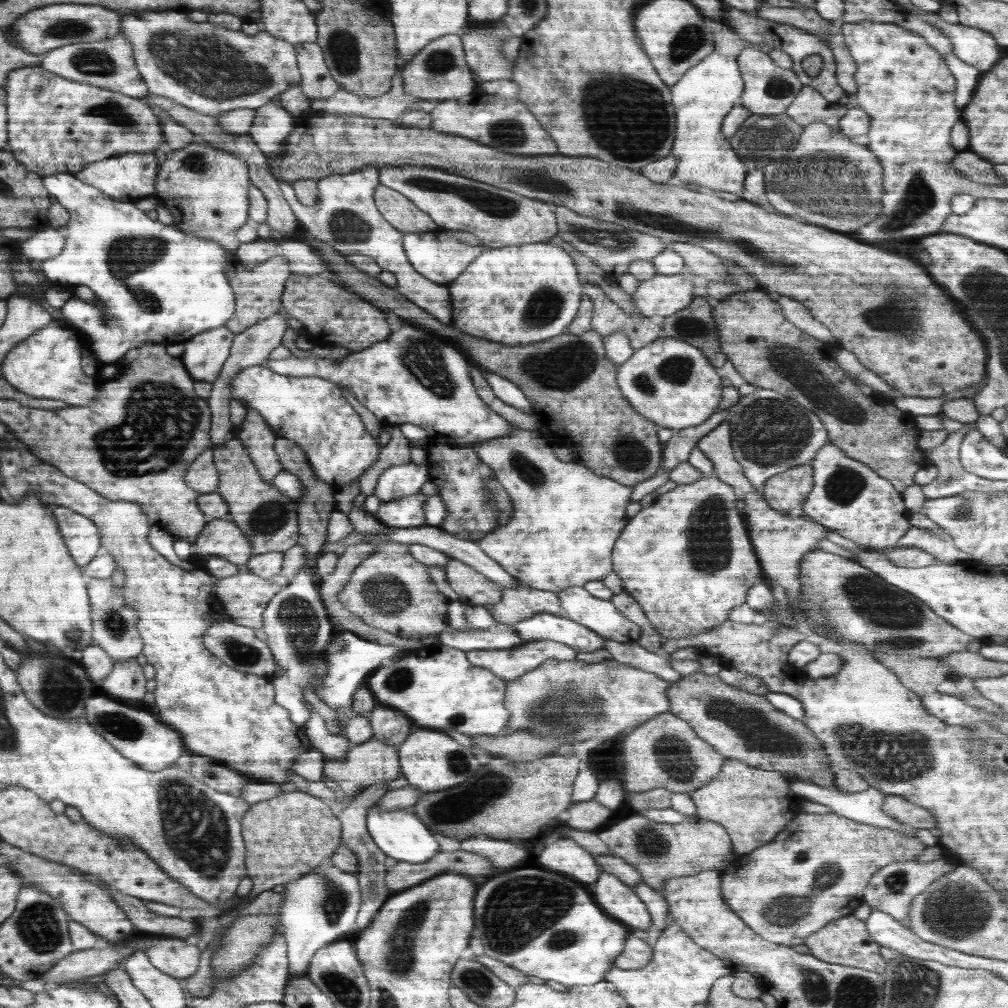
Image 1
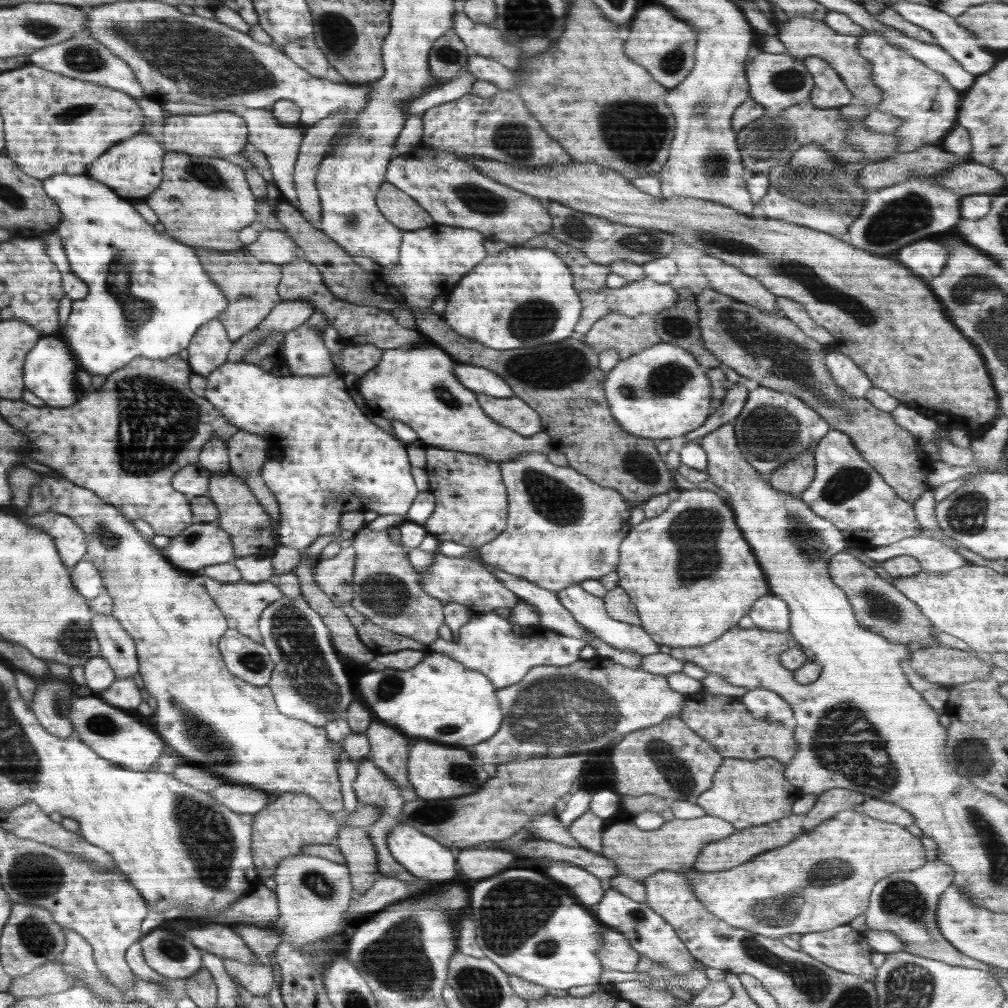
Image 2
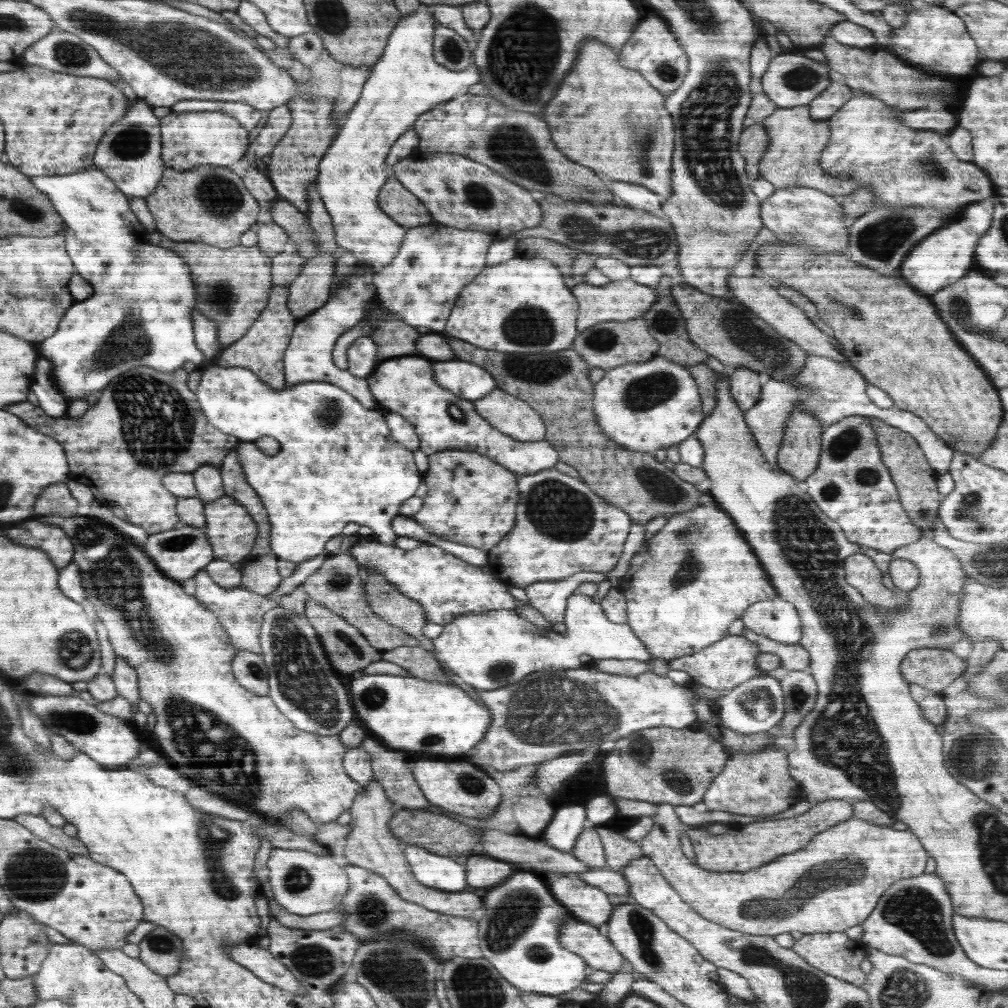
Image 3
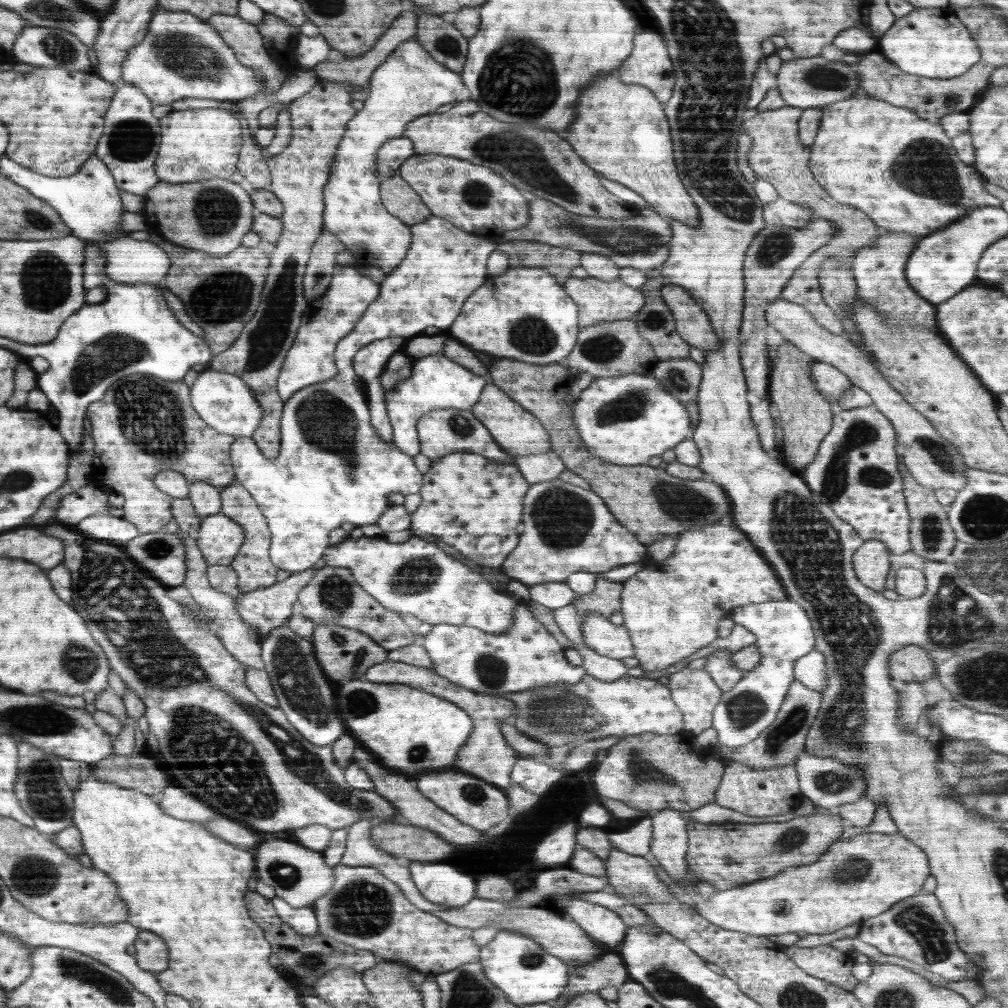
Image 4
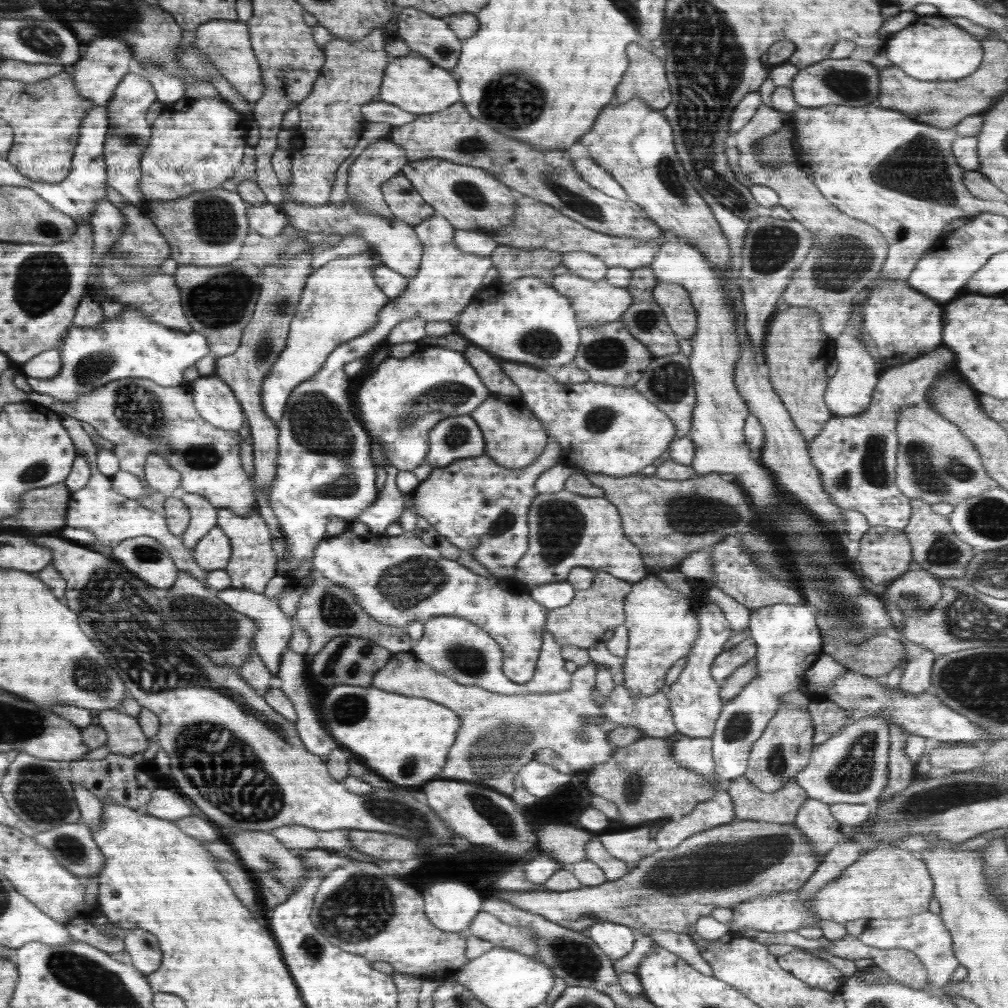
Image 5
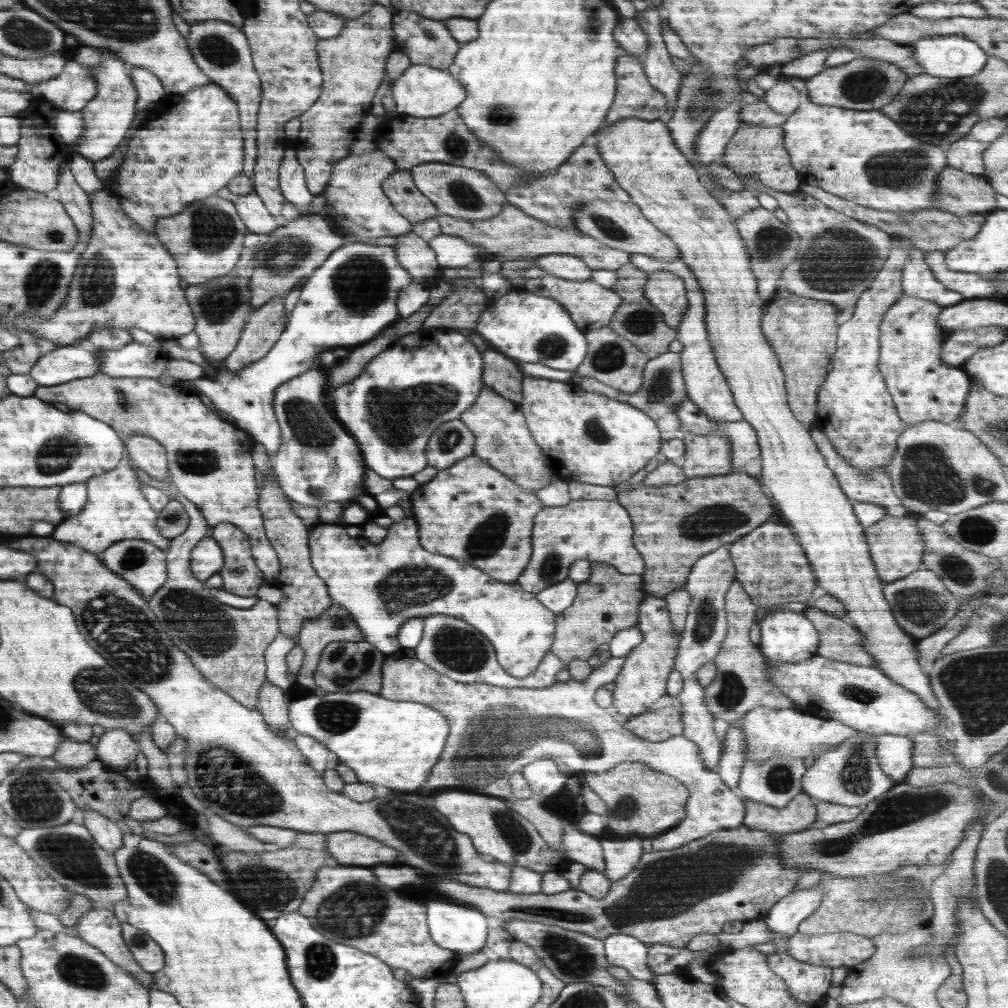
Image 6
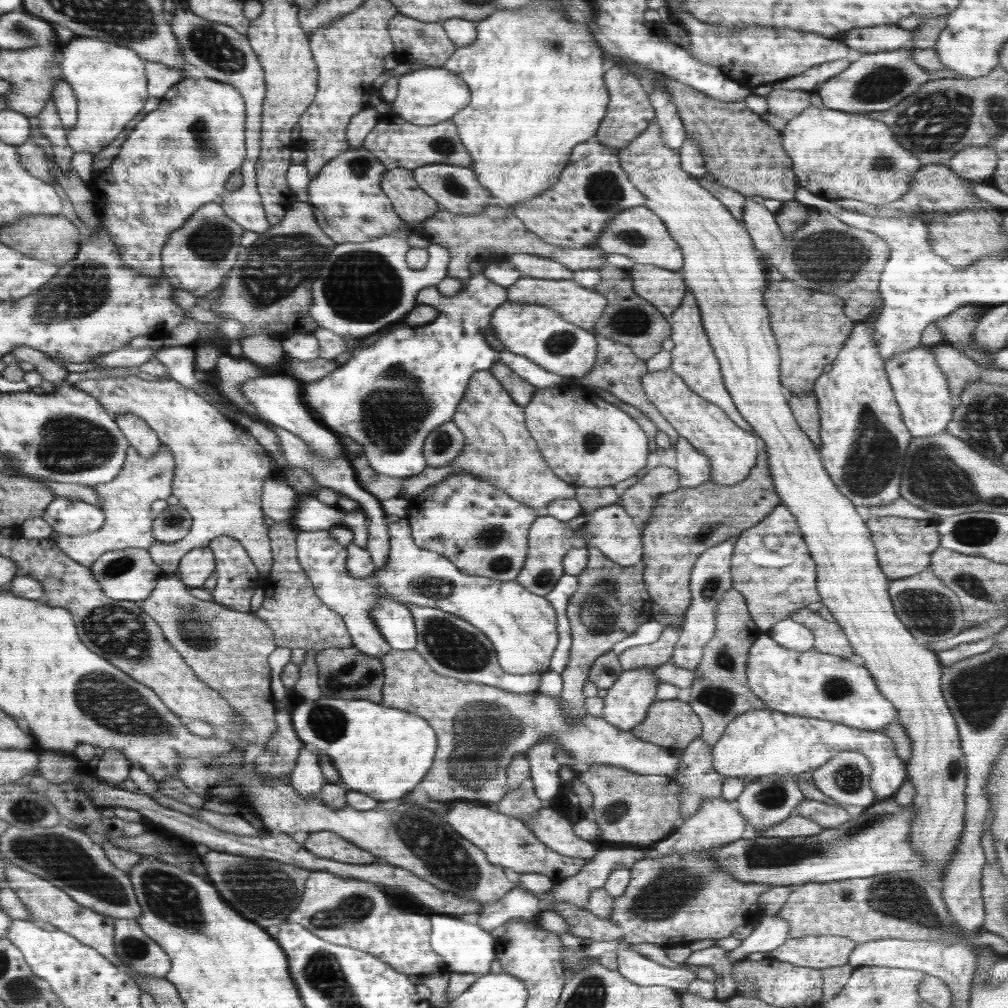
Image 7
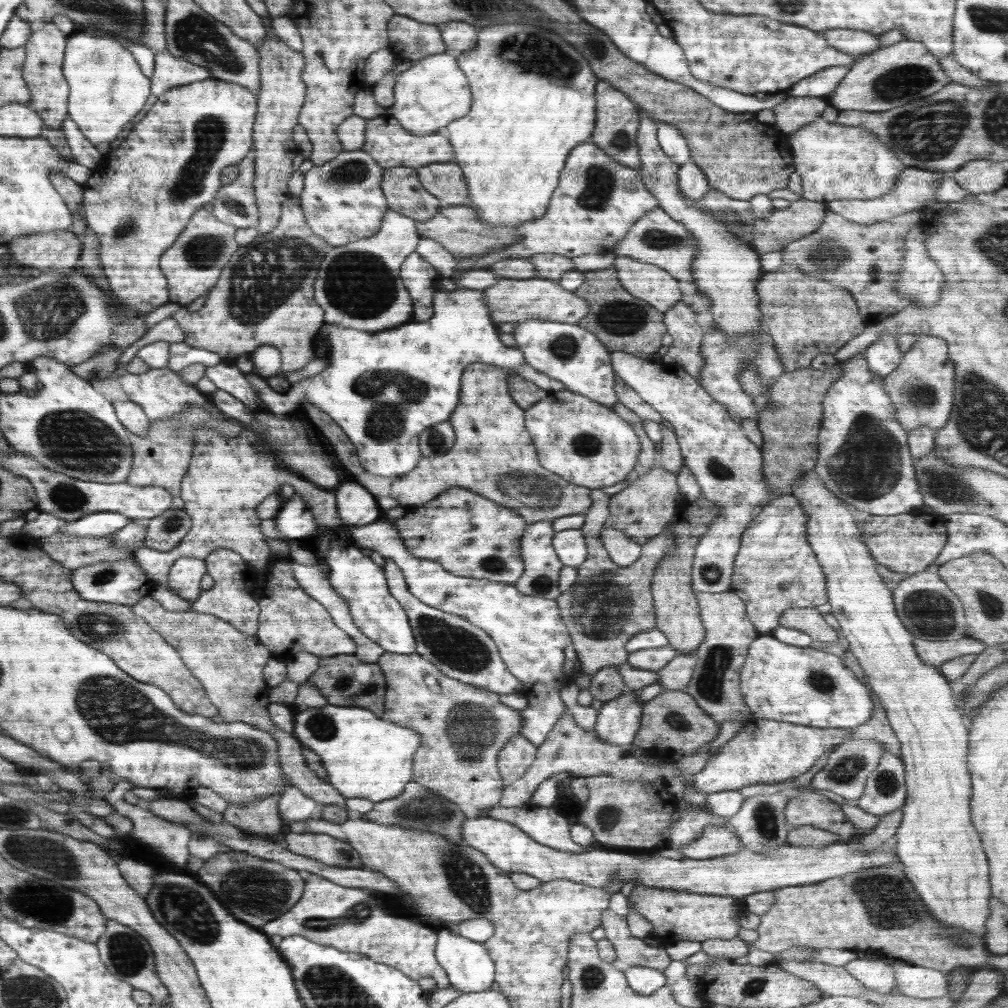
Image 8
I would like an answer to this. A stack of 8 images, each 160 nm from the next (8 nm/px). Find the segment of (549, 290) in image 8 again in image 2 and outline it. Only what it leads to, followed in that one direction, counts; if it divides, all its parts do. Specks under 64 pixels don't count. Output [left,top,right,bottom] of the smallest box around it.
[571,277,678,340]

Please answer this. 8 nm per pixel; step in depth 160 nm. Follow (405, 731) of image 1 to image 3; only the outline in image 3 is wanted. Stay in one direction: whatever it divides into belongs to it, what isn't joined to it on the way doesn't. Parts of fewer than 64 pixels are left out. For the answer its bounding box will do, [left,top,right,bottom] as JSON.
[360,736,451,814]

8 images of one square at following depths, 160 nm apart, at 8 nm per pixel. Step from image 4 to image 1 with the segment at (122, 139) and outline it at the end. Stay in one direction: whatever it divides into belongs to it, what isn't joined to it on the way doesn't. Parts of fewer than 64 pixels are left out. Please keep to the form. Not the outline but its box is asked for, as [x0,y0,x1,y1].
[74,152,158,203]

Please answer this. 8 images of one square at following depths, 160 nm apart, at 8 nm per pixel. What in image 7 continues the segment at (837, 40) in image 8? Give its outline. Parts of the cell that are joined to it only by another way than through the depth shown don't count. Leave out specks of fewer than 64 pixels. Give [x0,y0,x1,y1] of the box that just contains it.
[841,25,914,53]

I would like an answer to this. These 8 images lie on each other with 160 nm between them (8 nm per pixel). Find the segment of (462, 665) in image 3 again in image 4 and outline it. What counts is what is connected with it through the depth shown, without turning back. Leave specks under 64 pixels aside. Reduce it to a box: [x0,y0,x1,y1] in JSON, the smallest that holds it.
[421,604,635,695]

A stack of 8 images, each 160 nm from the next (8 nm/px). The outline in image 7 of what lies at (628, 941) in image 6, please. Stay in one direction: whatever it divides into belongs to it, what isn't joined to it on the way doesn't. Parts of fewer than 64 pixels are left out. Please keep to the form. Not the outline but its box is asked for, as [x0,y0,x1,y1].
[617,944,696,991]

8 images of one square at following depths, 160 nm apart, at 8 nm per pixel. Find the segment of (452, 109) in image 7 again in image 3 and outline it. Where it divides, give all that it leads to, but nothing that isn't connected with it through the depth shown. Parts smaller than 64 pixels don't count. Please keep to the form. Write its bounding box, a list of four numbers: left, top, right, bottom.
[316,4,480,271]

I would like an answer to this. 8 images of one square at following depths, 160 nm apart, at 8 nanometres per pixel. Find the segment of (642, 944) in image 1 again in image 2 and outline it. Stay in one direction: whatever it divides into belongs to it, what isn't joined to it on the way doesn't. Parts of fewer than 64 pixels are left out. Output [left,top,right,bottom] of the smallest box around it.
[597,928,641,972]

